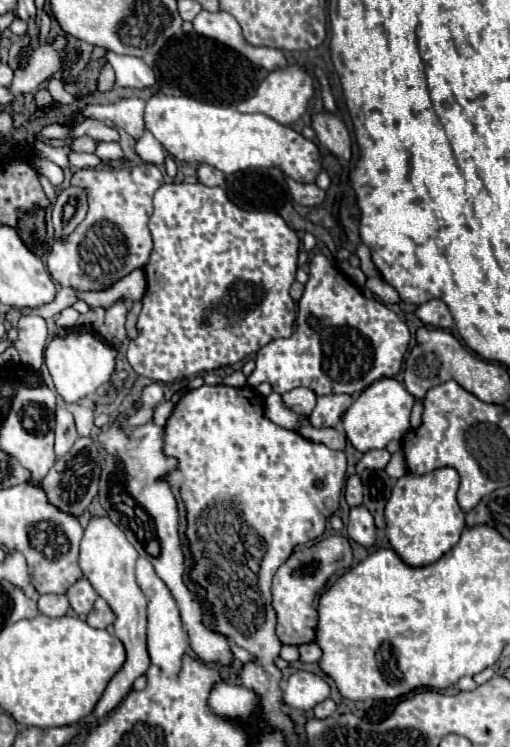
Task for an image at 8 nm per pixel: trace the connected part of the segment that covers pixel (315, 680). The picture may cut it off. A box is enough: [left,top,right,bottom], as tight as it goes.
[283,671,329,711]

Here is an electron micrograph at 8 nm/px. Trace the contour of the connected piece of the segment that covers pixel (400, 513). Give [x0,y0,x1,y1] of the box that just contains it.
[385,467,465,567]

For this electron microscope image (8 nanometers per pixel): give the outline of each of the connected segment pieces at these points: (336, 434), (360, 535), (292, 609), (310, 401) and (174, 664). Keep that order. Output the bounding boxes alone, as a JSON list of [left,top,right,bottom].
[[299,425,347,449],[347,507,375,547],[273,535,351,645],[281,387,315,415],[137,559,189,677]]

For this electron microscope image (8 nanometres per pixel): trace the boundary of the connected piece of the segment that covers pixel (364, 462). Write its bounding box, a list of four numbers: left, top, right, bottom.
[355,449,391,473]

